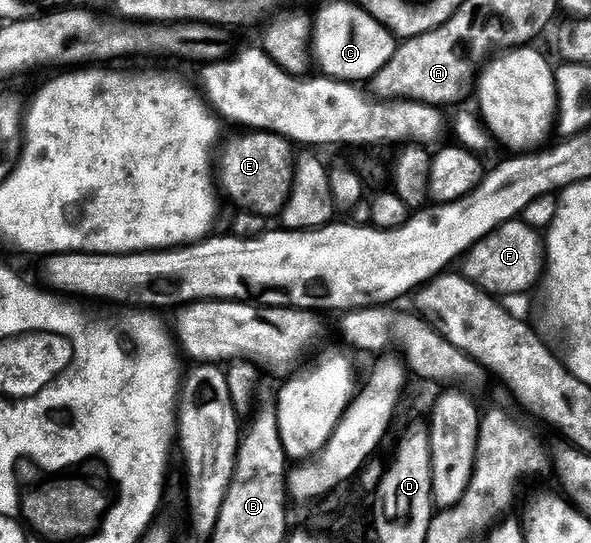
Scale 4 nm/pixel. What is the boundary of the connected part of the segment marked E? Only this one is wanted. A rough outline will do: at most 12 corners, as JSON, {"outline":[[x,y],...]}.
{"outline":[[242,132],[216,156],[221,191],[255,213],[281,213],[295,145]]}

